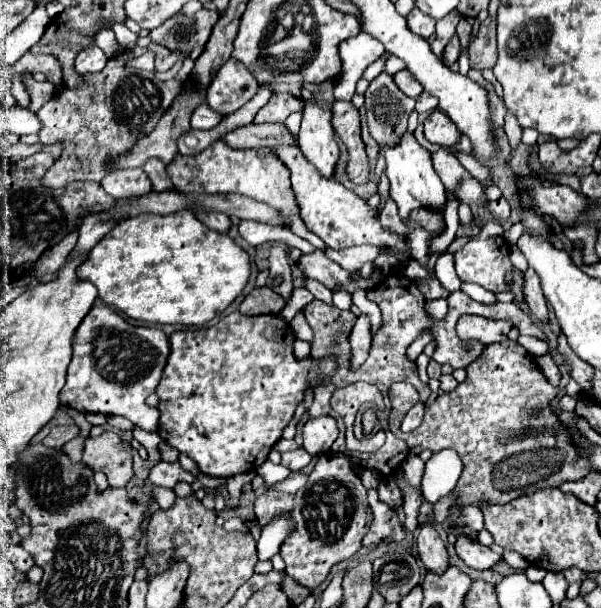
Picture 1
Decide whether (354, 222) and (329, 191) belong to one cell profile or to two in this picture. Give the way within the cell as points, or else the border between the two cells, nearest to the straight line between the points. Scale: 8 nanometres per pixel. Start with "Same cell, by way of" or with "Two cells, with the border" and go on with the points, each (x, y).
Same cell, by way of (337, 205)

